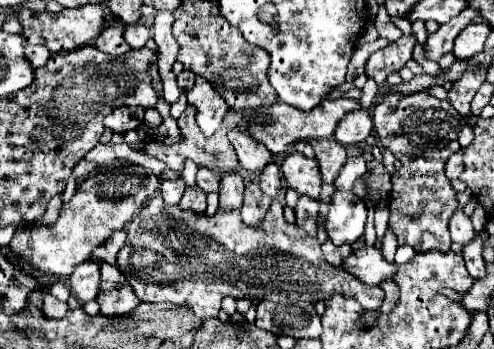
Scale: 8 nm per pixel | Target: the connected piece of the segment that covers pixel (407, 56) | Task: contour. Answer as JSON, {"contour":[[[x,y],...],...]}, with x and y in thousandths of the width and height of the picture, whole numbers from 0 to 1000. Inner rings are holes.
{"contour":[[[824,97],[812,115],[791,120],[787,132],[755,149],[739,183],[743,223],[759,229],[763,241],[775,241],[796,201],[812,201],[820,178],[832,172],[832,149],[840,126],[844,126],[840,103]]]}

